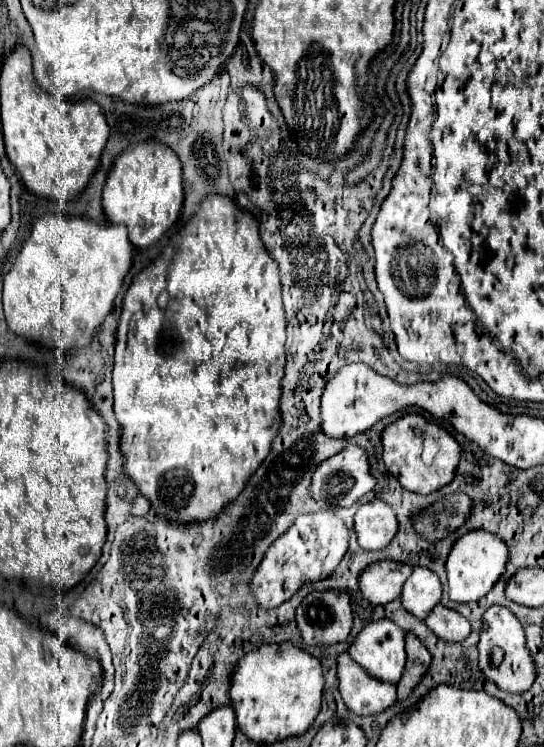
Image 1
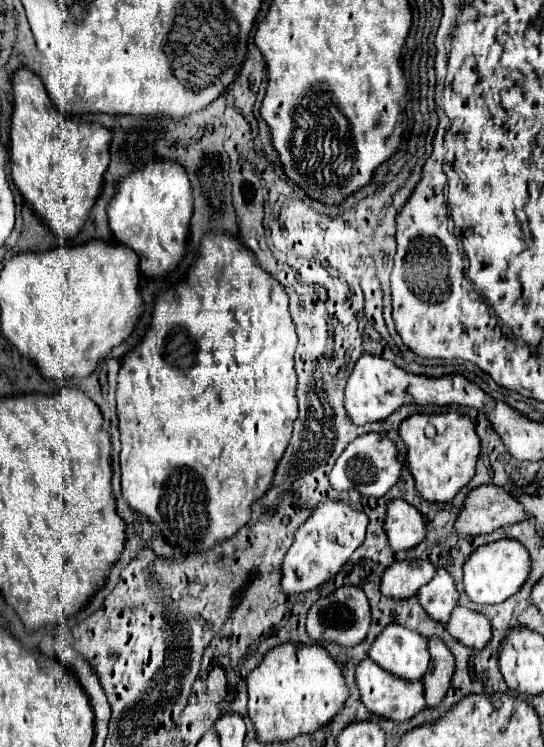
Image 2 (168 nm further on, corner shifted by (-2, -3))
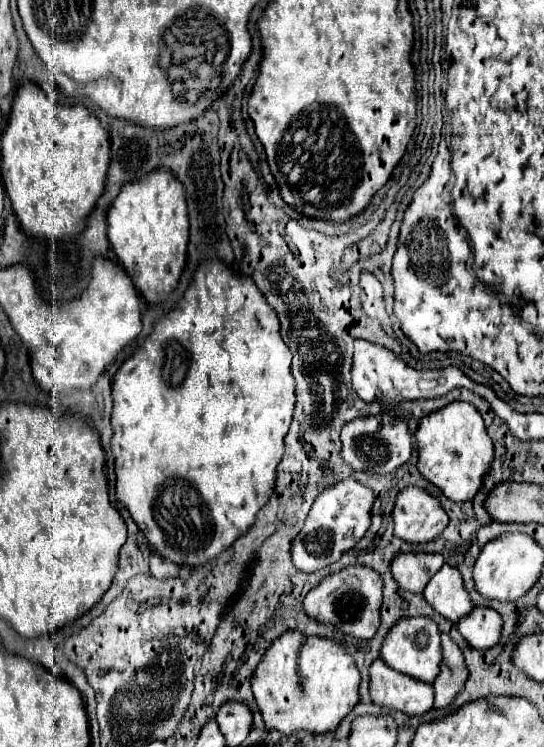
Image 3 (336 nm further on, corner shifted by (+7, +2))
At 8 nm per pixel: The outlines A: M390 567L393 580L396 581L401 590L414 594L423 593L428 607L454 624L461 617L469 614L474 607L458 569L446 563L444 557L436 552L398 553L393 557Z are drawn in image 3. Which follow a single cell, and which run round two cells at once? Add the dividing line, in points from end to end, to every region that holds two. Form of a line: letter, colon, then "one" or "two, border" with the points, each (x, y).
A: two, border (445, 561), (426, 583), (422, 590), (423, 592)

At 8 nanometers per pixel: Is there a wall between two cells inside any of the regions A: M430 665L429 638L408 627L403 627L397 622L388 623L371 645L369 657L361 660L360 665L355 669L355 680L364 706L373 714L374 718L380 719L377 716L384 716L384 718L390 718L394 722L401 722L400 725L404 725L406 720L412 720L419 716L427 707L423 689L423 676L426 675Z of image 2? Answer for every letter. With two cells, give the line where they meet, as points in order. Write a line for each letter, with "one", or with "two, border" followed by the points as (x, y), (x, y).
A: two, border (368, 657), (403, 679), (422, 680)

